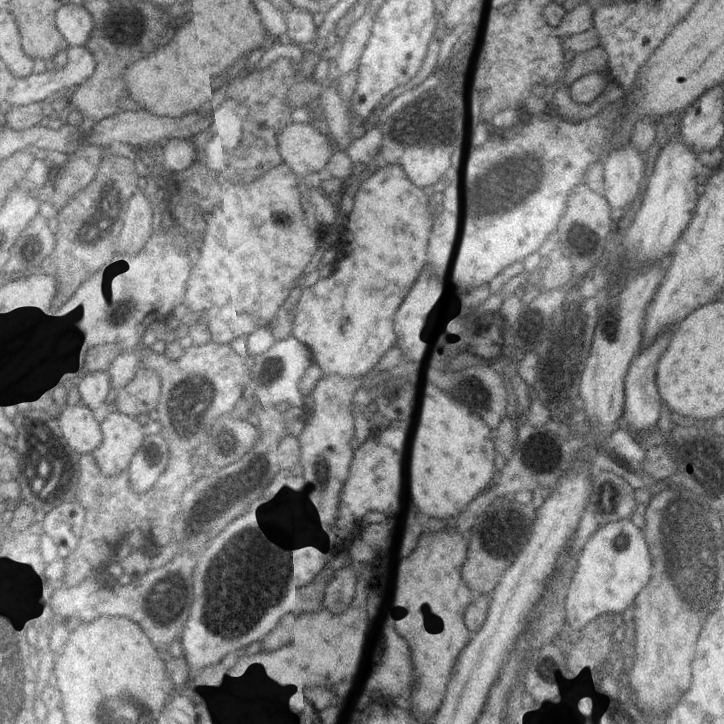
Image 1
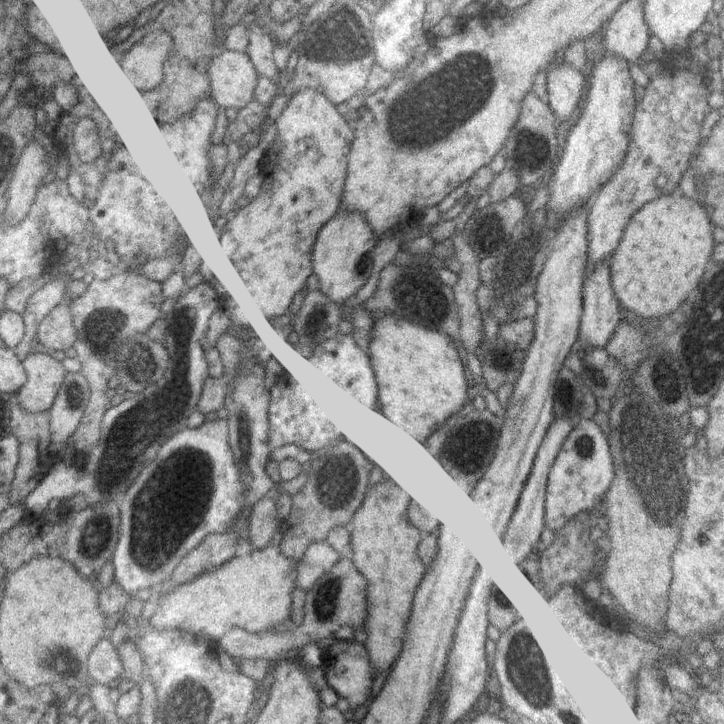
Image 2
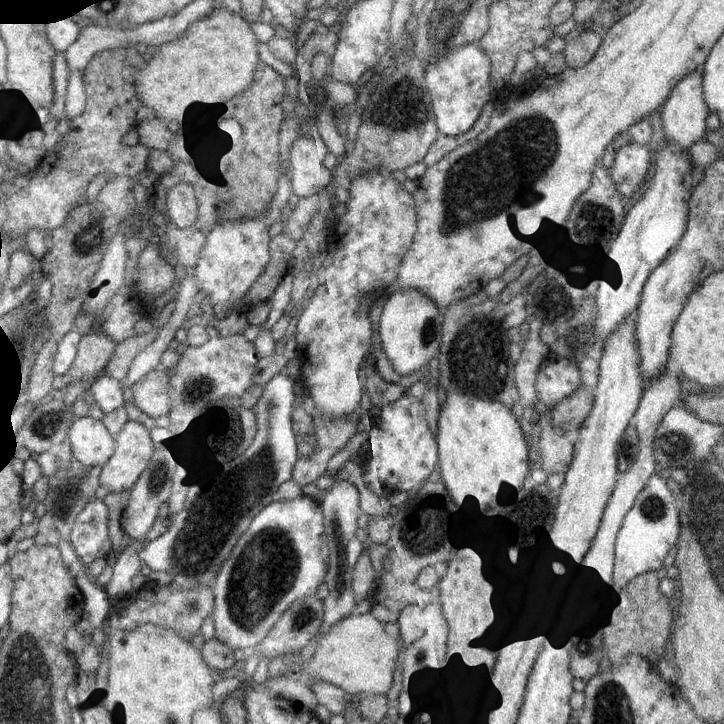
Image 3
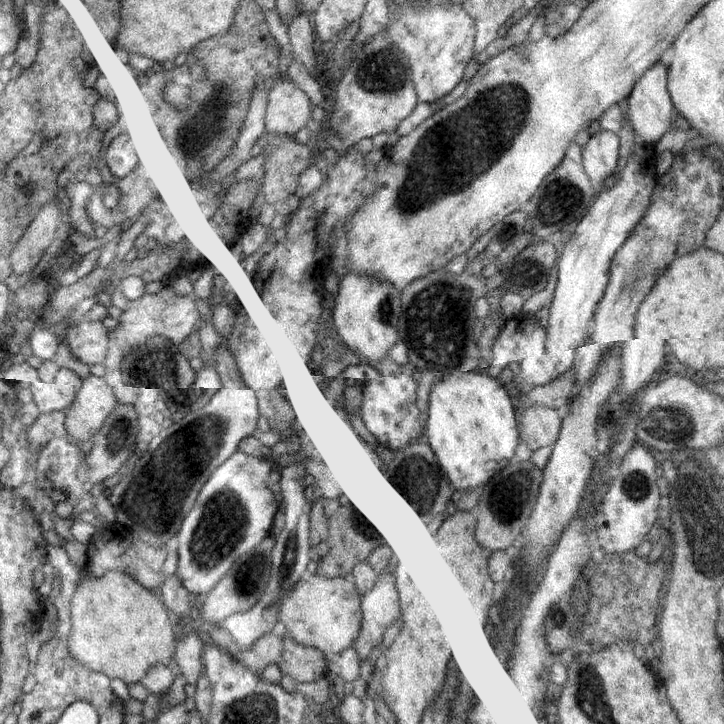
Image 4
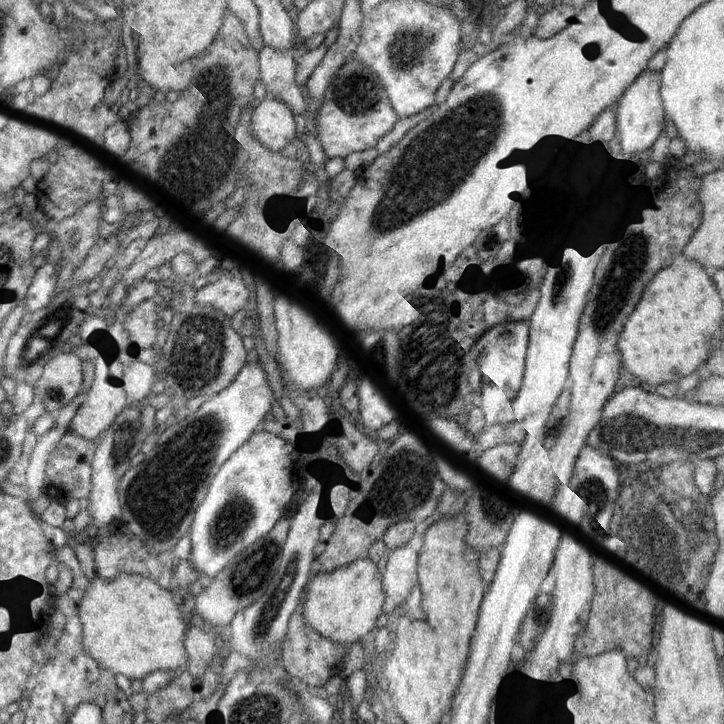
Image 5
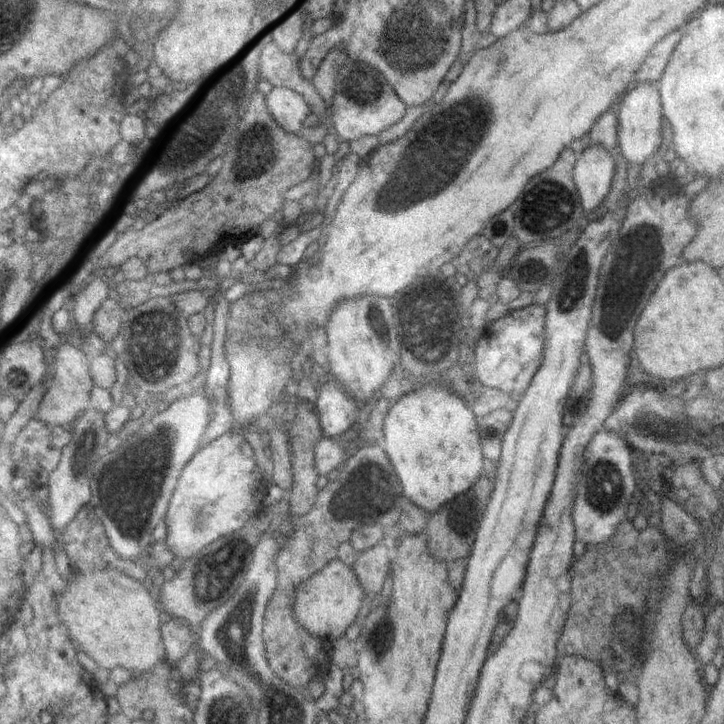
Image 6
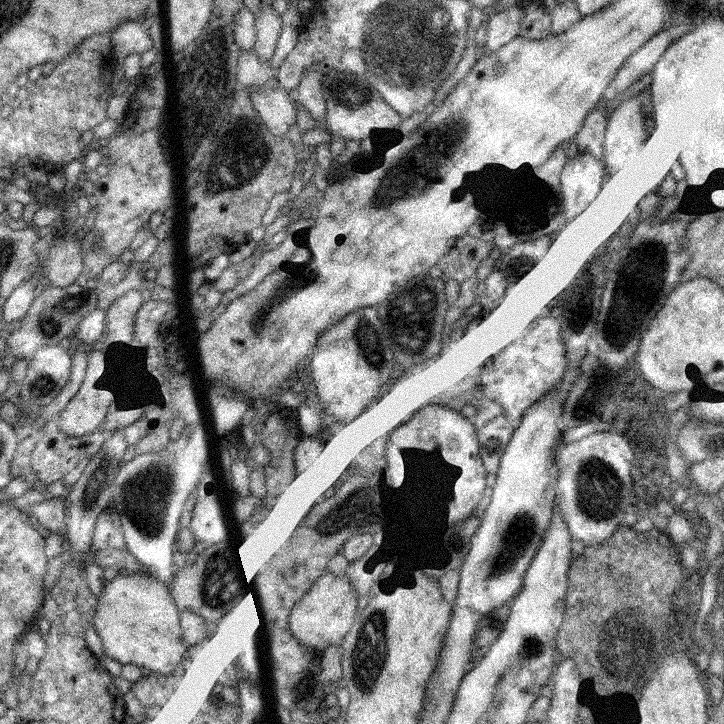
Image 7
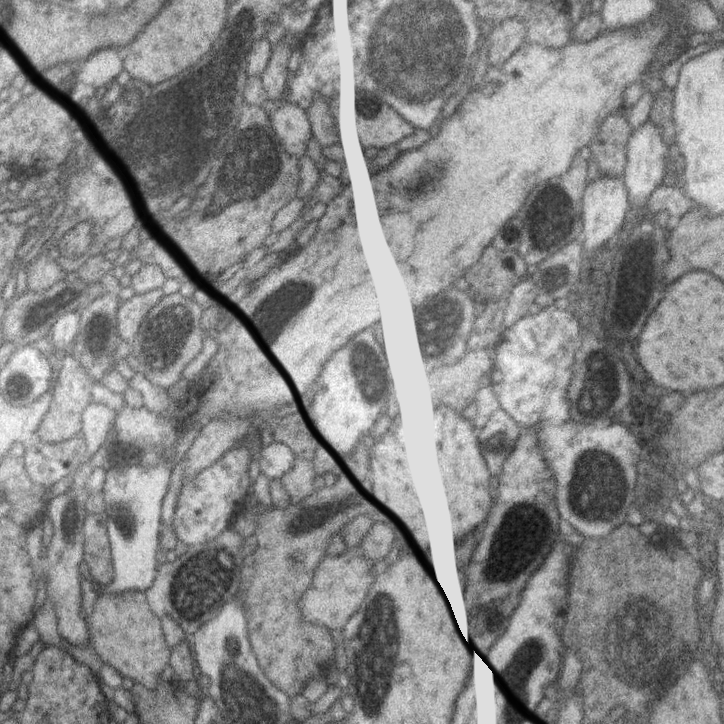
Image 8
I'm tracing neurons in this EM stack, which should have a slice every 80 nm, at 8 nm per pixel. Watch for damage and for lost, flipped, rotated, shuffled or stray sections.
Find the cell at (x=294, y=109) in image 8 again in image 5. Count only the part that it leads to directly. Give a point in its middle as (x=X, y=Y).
(x=272, y=123)

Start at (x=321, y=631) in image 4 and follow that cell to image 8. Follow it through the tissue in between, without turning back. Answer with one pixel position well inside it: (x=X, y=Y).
(x=341, y=582)

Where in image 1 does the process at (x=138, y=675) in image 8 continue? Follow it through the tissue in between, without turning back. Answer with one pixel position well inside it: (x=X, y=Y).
(x=112, y=657)

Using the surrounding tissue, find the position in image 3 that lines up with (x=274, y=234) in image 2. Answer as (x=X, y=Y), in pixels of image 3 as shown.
(x=347, y=294)

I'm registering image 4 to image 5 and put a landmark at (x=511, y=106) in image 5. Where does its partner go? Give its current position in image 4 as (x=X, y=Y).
(x=523, y=99)

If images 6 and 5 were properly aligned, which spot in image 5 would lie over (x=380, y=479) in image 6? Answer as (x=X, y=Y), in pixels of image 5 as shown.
(x=413, y=469)

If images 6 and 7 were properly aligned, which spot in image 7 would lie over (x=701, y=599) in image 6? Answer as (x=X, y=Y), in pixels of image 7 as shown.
(x=703, y=604)

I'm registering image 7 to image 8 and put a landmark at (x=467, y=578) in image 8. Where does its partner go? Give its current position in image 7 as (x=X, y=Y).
(x=461, y=577)

